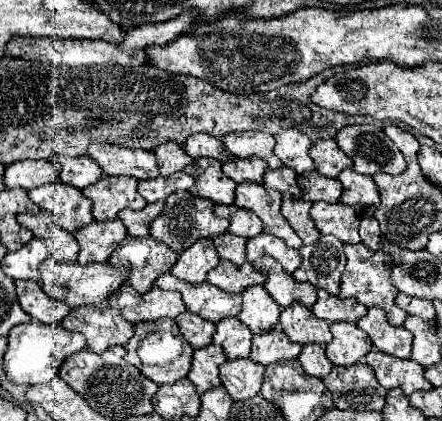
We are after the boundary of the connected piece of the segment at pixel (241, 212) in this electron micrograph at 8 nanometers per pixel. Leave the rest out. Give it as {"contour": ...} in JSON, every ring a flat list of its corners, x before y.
{"contour":[[215,205,215,213,219,217,227,217,231,221,229,233,233,233,233,235,241,235,241,237,249,239,263,231,261,219,253,211,247,211,247,209,235,207,235,205]]}

